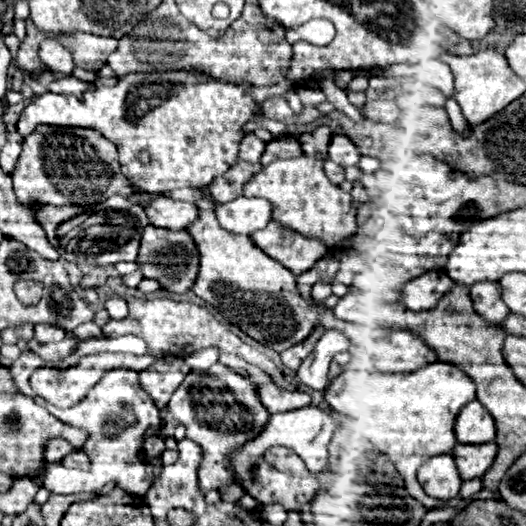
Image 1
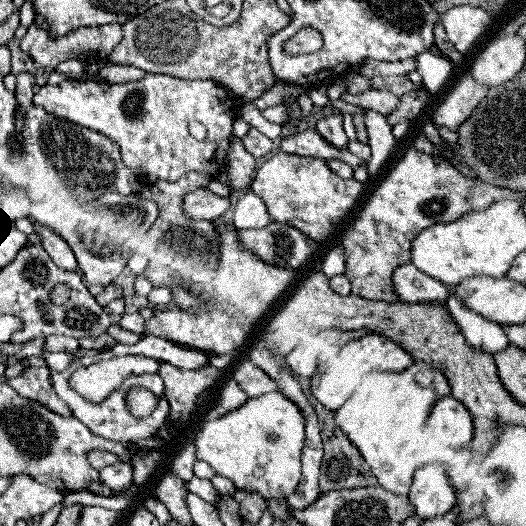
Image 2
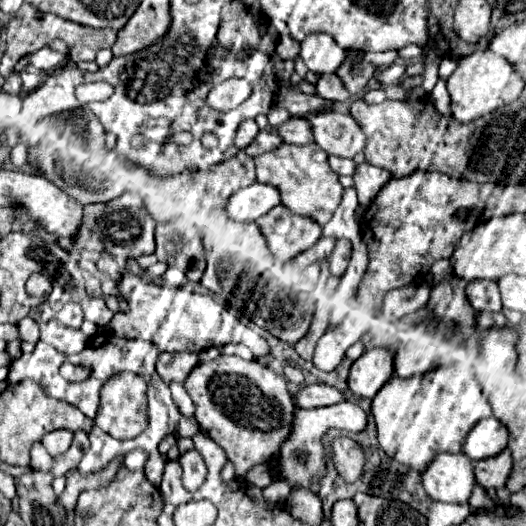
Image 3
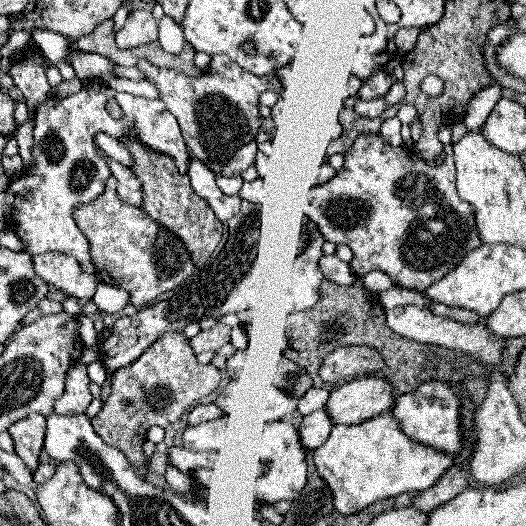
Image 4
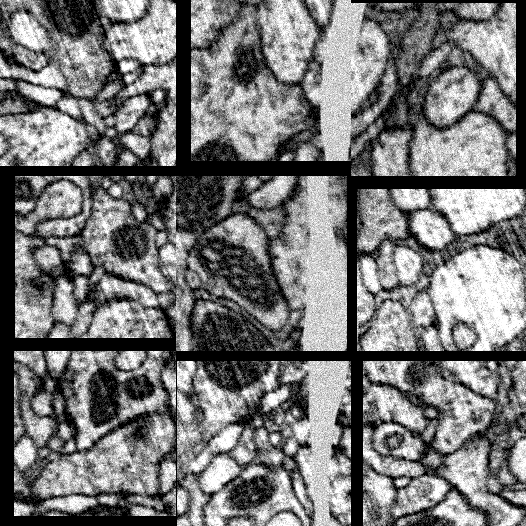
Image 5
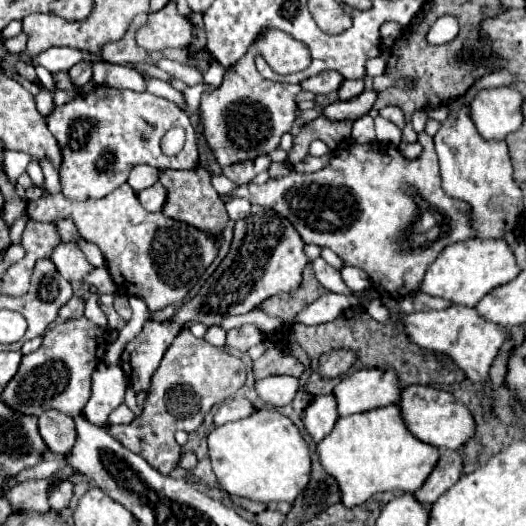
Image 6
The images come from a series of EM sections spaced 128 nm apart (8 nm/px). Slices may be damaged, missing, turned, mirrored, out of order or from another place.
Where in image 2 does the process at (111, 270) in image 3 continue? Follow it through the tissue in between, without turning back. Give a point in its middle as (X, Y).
(111, 294)

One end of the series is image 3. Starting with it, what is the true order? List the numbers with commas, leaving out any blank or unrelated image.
3, 1, 2, 5, 6, 4

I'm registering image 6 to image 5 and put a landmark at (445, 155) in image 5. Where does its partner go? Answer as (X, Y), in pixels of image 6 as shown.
(395, 430)

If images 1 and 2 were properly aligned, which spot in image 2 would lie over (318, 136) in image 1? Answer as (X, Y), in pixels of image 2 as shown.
(328, 132)

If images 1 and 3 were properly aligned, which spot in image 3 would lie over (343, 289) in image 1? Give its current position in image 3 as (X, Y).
(335, 276)

